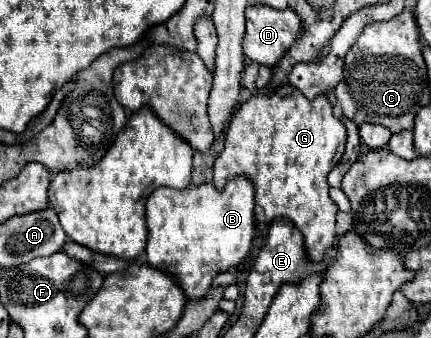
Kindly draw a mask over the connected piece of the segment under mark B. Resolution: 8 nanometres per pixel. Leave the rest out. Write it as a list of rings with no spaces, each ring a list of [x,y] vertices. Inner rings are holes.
[[[235,176],[225,184],[223,190],[217,190],[211,182],[201,186],[189,186],[185,190],[171,190],[167,186],[161,186],[147,200],[147,228],[147,262],[159,270],[173,274],[179,286],[185,290],[187,298],[203,298],[213,278],[221,272],[227,272],[233,266],[239,266],[251,250],[255,234],[253,182],[245,176]]]

